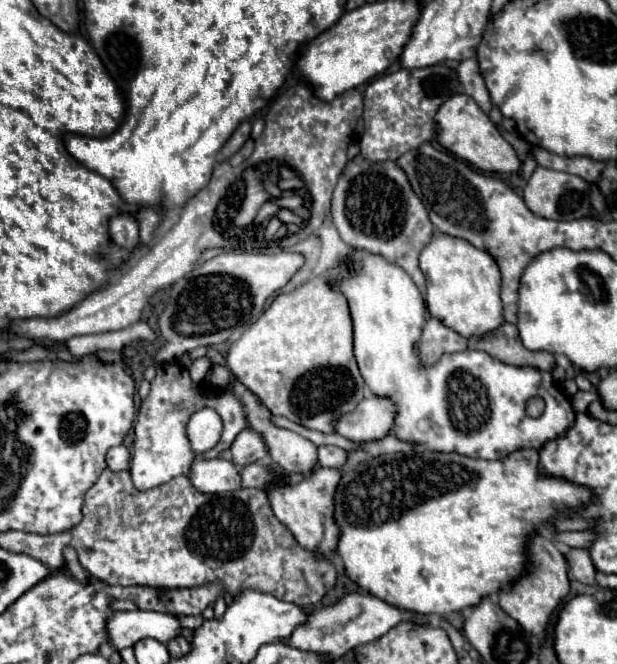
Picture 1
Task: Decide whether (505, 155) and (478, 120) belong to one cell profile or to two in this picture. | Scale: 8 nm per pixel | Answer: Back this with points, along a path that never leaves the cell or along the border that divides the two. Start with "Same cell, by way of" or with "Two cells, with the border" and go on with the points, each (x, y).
Same cell, by way of (486, 142)

